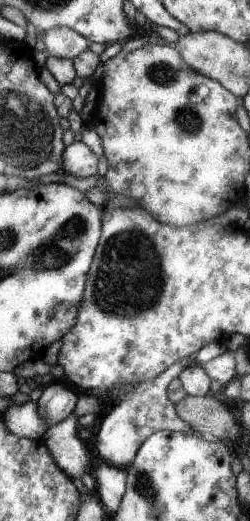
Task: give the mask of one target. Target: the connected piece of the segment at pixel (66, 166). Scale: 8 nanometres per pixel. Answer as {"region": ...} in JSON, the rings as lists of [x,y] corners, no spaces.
{"region":[[[78,138],[65,150],[62,168],[66,174],[73,174],[78,178],[94,176],[98,166],[98,157],[90,148]]]}

